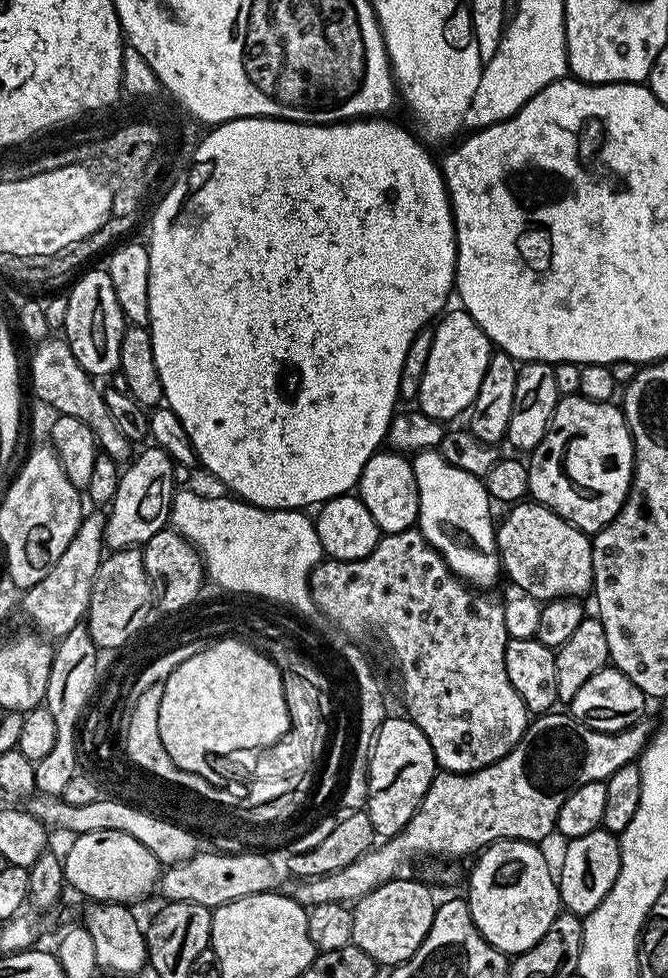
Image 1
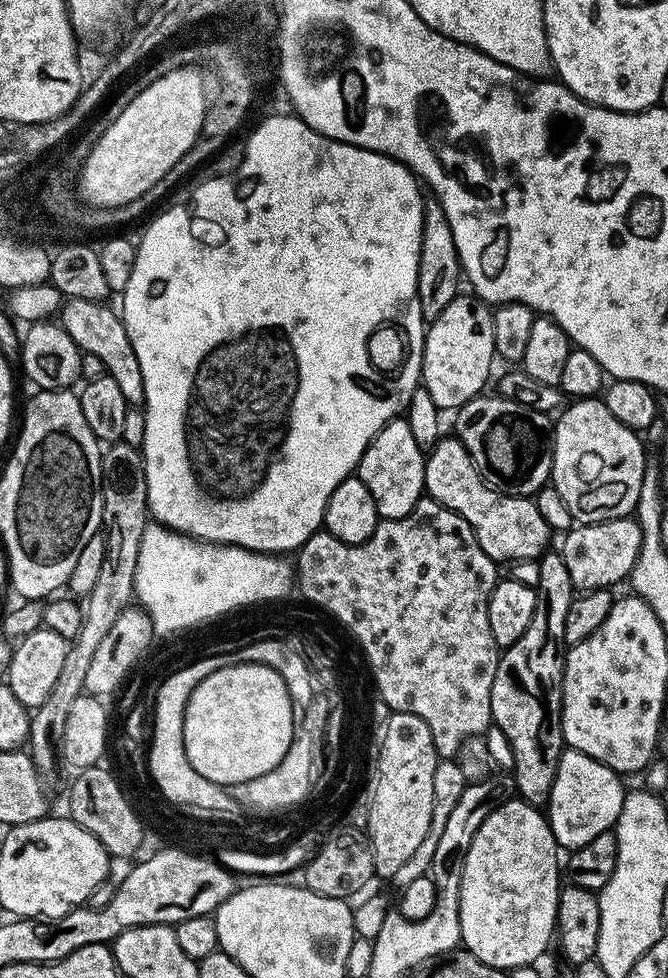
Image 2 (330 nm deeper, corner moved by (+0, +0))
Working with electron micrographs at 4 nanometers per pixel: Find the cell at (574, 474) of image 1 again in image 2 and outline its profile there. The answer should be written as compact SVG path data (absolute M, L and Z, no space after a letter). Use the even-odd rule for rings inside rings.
M589 398L569 404L572 405L559 413L560 421L555 421L552 433L551 487L562 494L566 510L570 510L573 521L580 524L628 516L638 502L646 461L641 437L622 426L622 422L606 410L603 399Z

